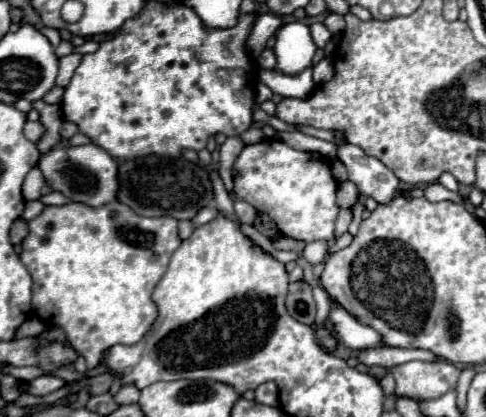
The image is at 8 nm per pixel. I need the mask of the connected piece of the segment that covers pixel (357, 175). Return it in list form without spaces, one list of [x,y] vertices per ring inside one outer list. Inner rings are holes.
[[[339,146],[337,158],[345,164],[349,180],[361,194],[375,198],[379,204],[389,204],[399,196],[399,178],[381,160],[367,156],[359,146]]]

